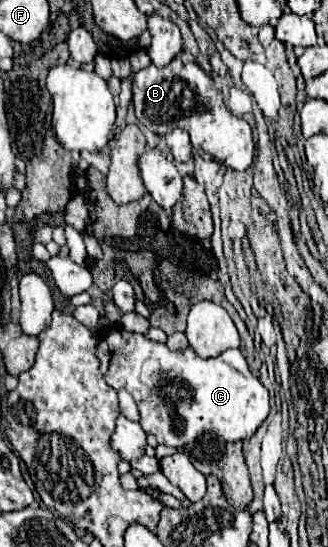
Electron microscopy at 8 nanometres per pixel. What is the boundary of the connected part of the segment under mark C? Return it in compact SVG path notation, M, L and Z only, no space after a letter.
M114 329L100 339L98 357L106 383L116 391L126 389L132 393L142 417L142 429L152 433L158 443L166 447L184 447L202 433L216 433L224 437L224 441L248 441L270 413L268 389L250 373L240 349L228 349L214 359L200 359L190 347L184 351L168 351L166 345L148 341L140 333Z

